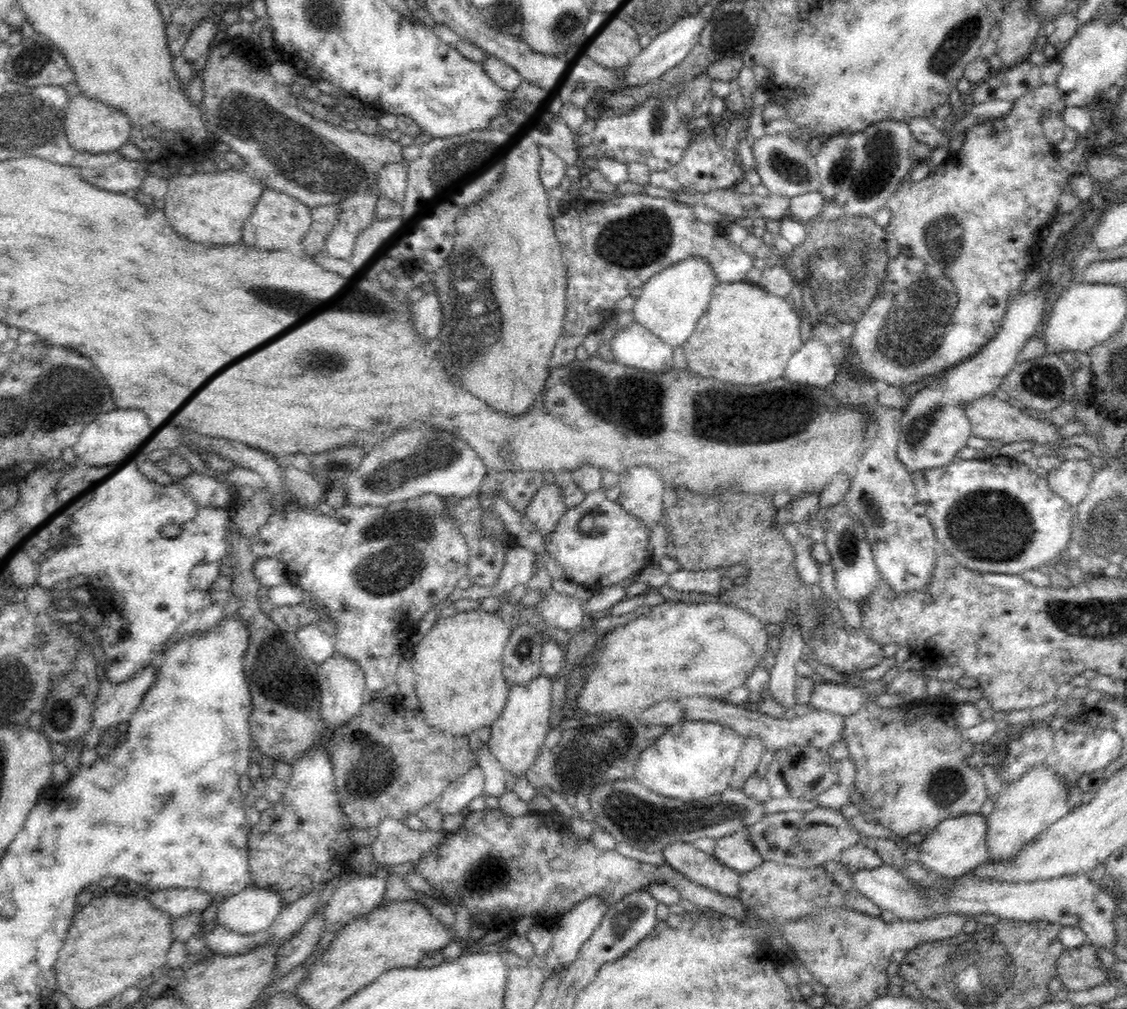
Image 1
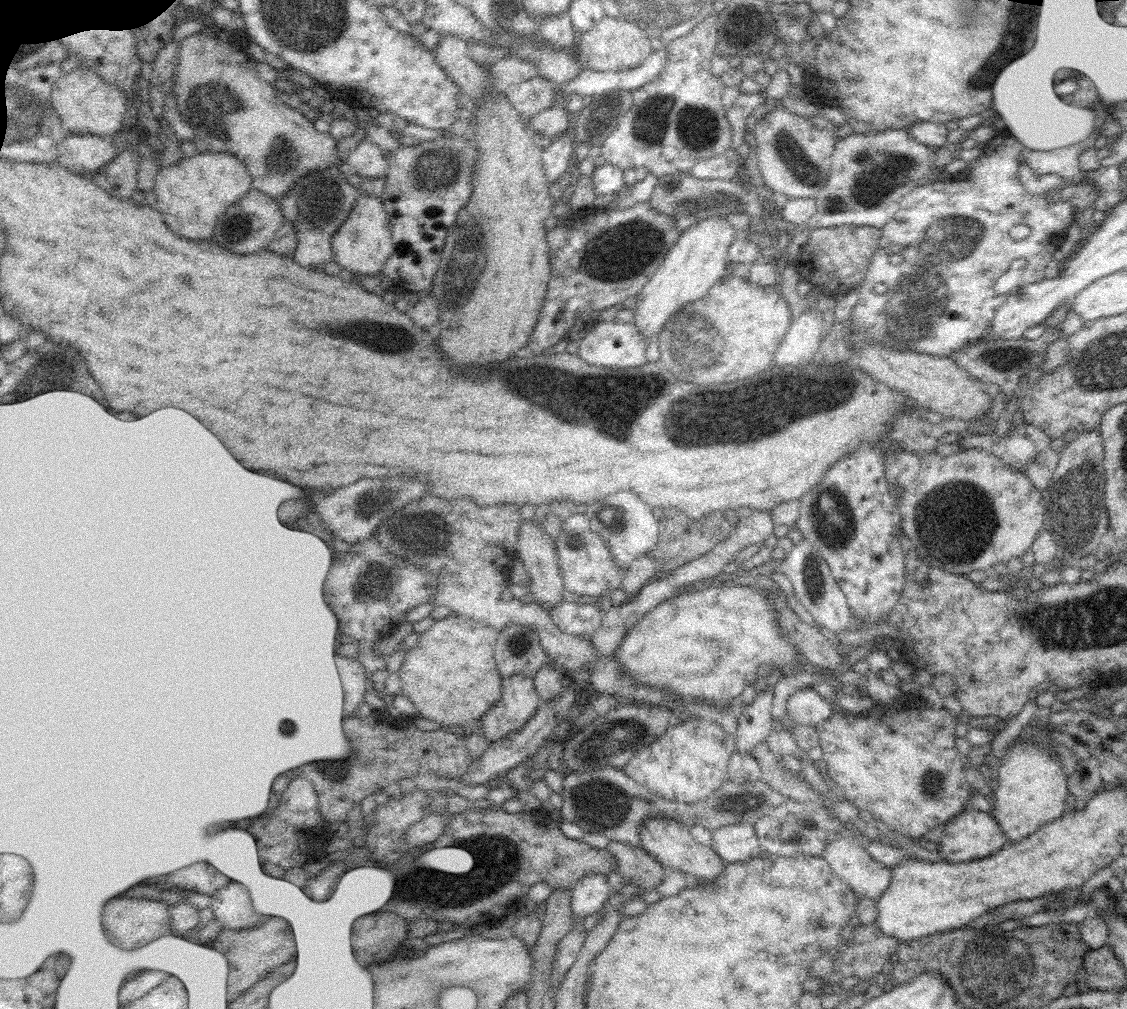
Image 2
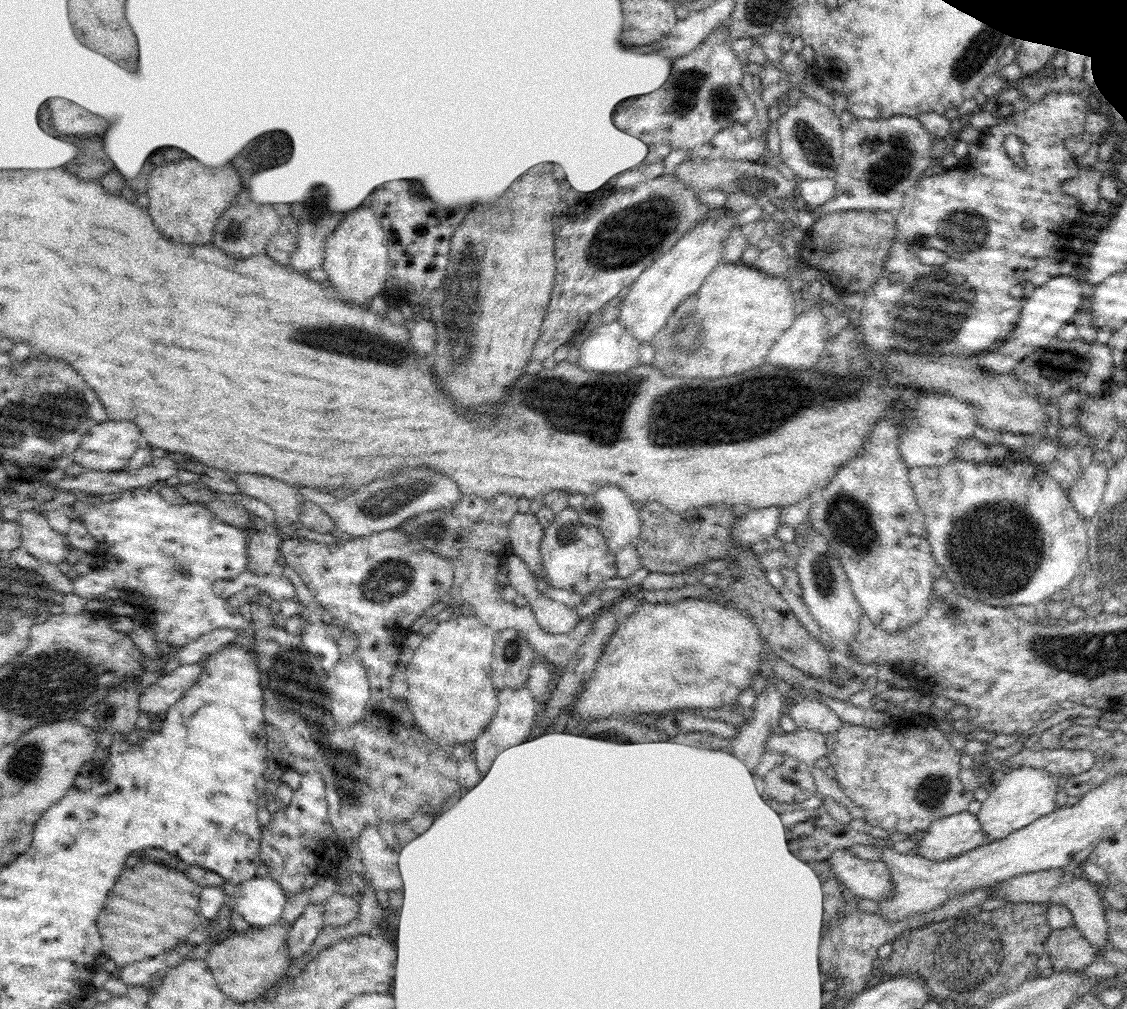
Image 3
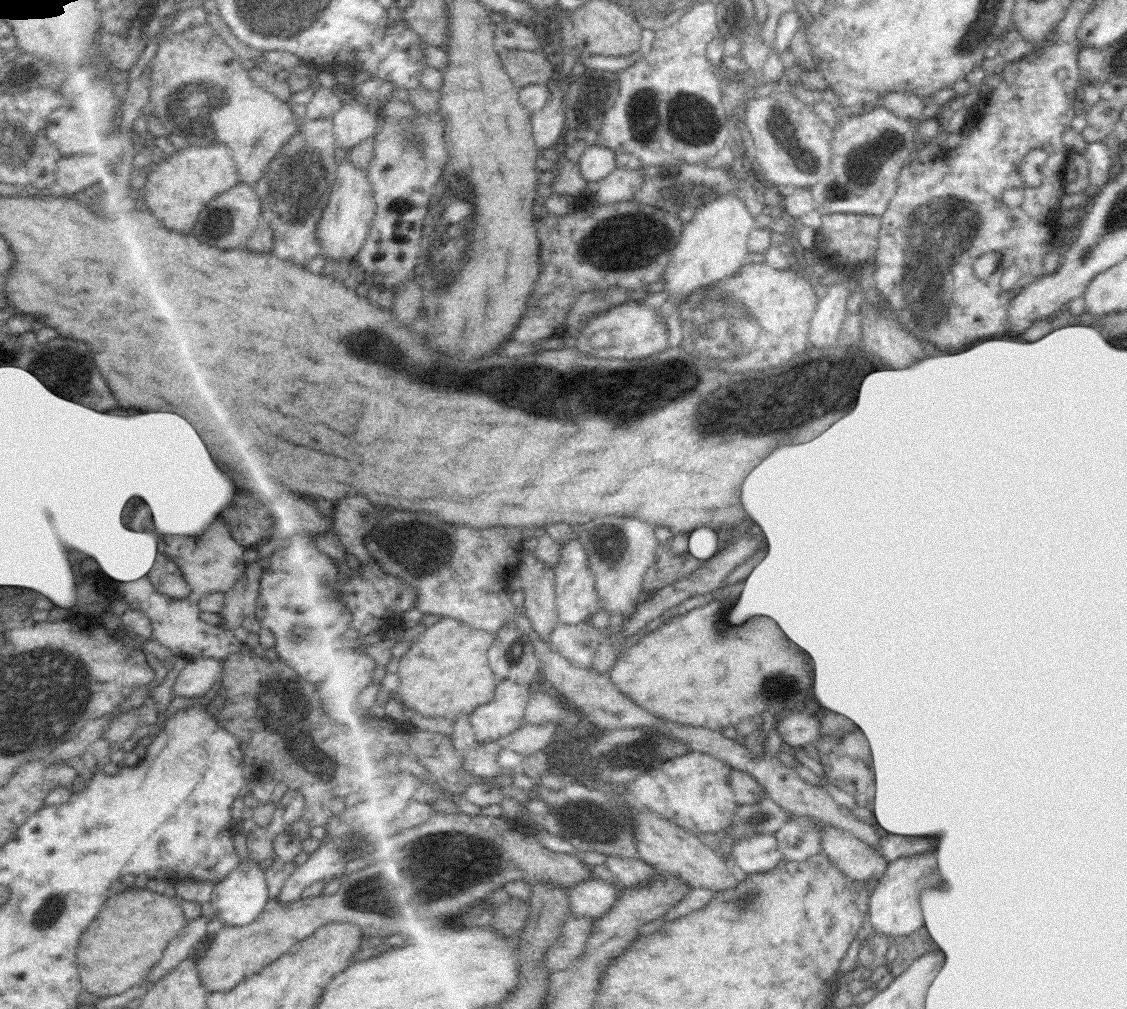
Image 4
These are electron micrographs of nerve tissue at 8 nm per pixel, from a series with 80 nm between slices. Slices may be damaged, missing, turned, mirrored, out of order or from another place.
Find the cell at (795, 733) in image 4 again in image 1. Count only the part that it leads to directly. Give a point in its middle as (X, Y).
(845, 700)

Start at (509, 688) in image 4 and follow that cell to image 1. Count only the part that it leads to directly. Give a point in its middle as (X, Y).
(514, 740)

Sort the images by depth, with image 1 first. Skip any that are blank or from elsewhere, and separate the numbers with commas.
1, 3, 2, 4

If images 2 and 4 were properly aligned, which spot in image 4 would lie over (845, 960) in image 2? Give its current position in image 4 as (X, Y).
(856, 959)

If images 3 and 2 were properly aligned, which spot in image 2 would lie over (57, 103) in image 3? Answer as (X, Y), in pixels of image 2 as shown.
(60, 107)

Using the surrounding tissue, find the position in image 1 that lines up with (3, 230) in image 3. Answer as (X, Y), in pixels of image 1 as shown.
(19, 227)

